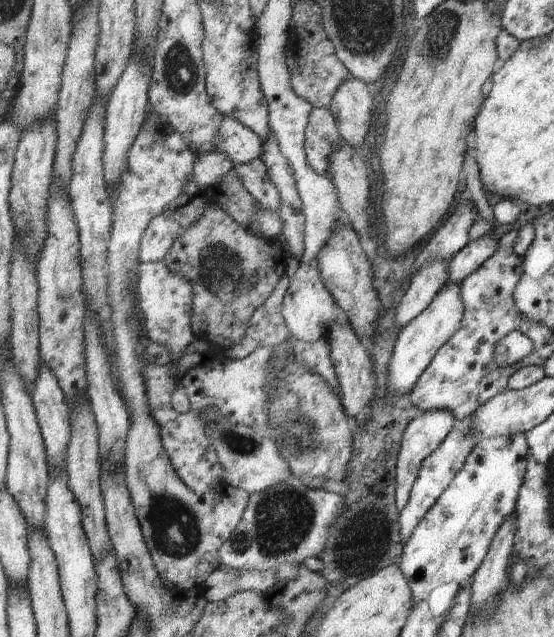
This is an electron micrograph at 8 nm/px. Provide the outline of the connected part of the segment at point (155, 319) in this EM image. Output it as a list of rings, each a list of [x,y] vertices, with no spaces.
[[[142,262],[139,267],[138,297],[147,338],[167,347],[173,360],[185,355],[185,349],[197,339],[191,323],[195,299],[193,283],[183,273],[173,273],[165,262]]]

